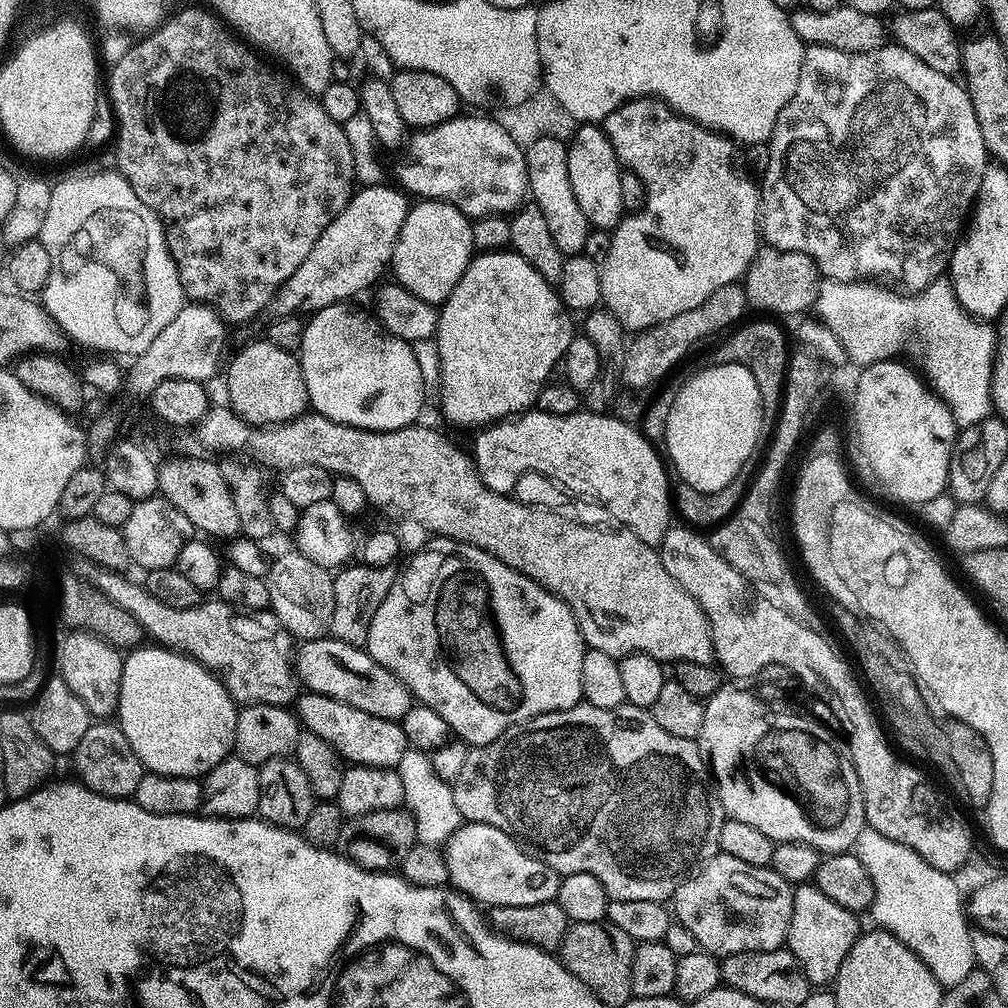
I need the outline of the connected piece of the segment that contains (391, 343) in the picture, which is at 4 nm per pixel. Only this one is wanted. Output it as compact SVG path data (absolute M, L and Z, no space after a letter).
M344 302L331 304L307 317L298 359L309 405L334 422L371 432L417 423L426 385L412 345L384 331L371 315L348 307Z

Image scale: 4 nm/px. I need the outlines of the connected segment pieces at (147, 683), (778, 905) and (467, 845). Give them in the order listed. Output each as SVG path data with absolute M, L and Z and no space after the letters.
M163 646L151 647L140 648L137 652L124 656L118 709L119 726L126 734L134 754L138 754L148 772L158 772L162 776L203 778L233 751L238 705L224 687L223 679L205 668L199 660Z
M720 852L710 863L677 886L676 893L670 897L670 908L675 923L679 927L681 924L700 943L697 945L703 951L723 958L739 952L765 952L785 947L792 917L793 891L793 885L785 882L771 866L749 866L739 858L730 858L730 854Z
M463 823L448 840L443 853L448 862L451 887L480 906L534 906L555 900L560 889L562 877L559 872L546 866L546 862L525 850L511 836L489 824Z

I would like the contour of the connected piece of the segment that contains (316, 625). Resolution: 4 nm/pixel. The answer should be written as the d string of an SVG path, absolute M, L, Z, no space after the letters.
M295 550L284 552L266 568L270 590L270 610L297 641L323 640L329 635L334 614L334 580L329 569L318 566Z

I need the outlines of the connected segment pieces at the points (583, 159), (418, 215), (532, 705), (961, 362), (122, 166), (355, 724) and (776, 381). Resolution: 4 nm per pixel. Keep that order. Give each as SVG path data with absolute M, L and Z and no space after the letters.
M584 122L576 128L568 144L568 165L574 198L578 198L578 206L582 206L582 214L586 214L589 225L596 230L617 228L626 215L622 206L622 165L603 127Z
M421 199L409 207L406 222L402 222L398 242L392 251L390 272L396 275L393 276L395 283L401 284L410 294L422 298L422 302L439 306L454 290L454 286L468 269L468 263L472 261L473 255L472 220L464 216L462 210L458 210L454 205L449 204L447 200Z
M432 538L428 545L421 552L416 552L408 560L408 565L399 569L396 581L382 599L382 604L378 606L377 613L374 614L373 621L370 622L369 638L366 650L386 670L390 670L401 682L408 687L408 691L419 703L426 705L430 710L434 710L443 720L448 723L449 729L456 732L461 741L469 746L477 744L489 744L494 742L494 738L501 736L506 729L513 728L515 724L521 724L527 720L533 720L535 716L541 716L547 712L561 712L567 708L574 707L581 703L584 691L582 690L582 658L586 651L586 645L578 622L566 606L552 592L547 592L538 582L526 578L518 570L506 566L498 558L494 558L488 552L478 550L469 544L463 544L457 540L445 540L443 538Z
M938 278L921 292L904 296L870 284L873 283L825 279L814 305L815 315L838 334L849 361L867 366L893 359L899 353L896 351L904 340L904 332L916 327L924 339L927 379L936 394L947 401L957 425L966 429L982 423L993 411L992 368L996 359L997 329L963 308L947 279Z
M201 8L173 11L159 28L153 28L141 39L144 40L141 44L133 43L121 60L111 65L107 95L110 97L116 127L115 167L126 178L126 182L130 182L130 190L142 198L142 202L164 225L164 237L174 258L185 297L189 301L216 309L221 320L229 325L244 324L247 320L254 319L268 303L271 305L275 301L277 292L290 278L290 274L294 274L294 270L306 262L306 254L314 250L314 242L318 242L322 230L334 222L337 214L352 199L356 167L344 125L334 122L334 118L326 114L319 99L313 93L305 92L291 79L283 80L278 73L271 72L263 64L265 61L247 43L237 39L219 16Z
M305 691L294 705L295 715L307 731L318 734L349 765L365 764L379 768L395 768L400 763L402 754L410 751L410 745L403 727L395 720L374 718L366 710L358 710L349 704L326 698L317 692Z
M772 318L760 319L764 320L750 321L751 319L749 319L747 322L741 323L735 330L729 331L723 337L725 340L717 346L714 360L717 364L741 364L746 366L746 370L750 370L750 374L754 374L754 382L758 382L763 415L772 418L781 409L790 349L788 350L788 340L784 337L783 330L776 325L779 323Z

